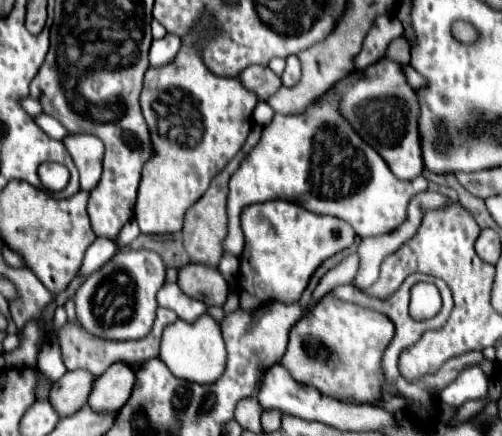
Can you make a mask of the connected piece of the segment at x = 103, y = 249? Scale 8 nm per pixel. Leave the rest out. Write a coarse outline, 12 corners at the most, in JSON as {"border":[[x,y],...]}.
{"border":[[98,238],[88,250],[80,274],[88,276],[102,268],[118,246]]}

